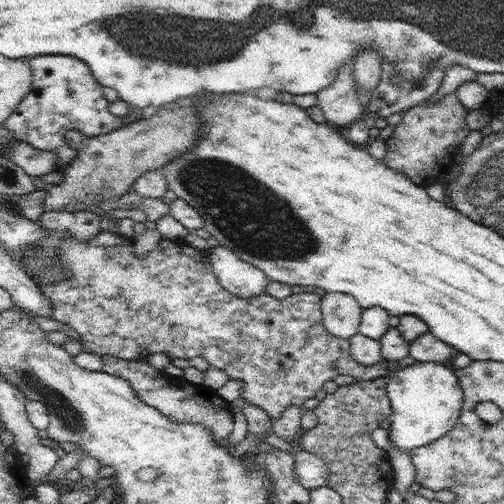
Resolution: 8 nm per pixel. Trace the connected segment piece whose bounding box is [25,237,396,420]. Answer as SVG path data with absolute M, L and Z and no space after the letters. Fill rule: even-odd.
M74 238L64 240L57 248L57 260L61 260L61 264L67 270L67 277L65 279L48 283L41 286L41 280L36 276L32 276L31 270L26 269L25 273L42 289L42 293L48 297L52 303L51 316L56 320L67 324L78 332L81 336L81 347L86 352L93 352L94 354L111 354L116 358L128 361L146 360L150 354L155 352L163 352L171 360L174 358L185 358L191 360L198 356L206 359L210 367L219 368L223 370L228 376L229 380L241 380L243 382L242 393L240 399L246 403L254 403L260 408L263 408L274 420L278 418L282 412L288 407L302 407L307 398L312 398L314 395L322 390L324 382L333 380L339 374L350 374L357 378L357 380L371 381L378 377L387 377L395 365L385 360L378 361L372 366L364 366L360 364L349 350L349 339L343 339L339 336L334 336L328 332L328 329L323 323L323 316L321 310L321 298L312 294L312 292L302 292L300 294L292 294L284 300L278 300L274 296L270 296L266 292L252 296L252 298L238 298L228 292L216 278L213 271L212 263L209 260L208 251L199 250L188 245L183 239L162 240L152 250L149 250L143 257L137 257L135 253L135 246L132 239L123 238L123 244L114 245L111 247L104 247L94 242L78 242Z

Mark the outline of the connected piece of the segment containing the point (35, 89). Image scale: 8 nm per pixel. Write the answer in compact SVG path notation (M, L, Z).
M35 56L30 58L32 71L31 91L18 104L15 111L5 120L5 126L18 141L31 144L40 150L51 150L58 158L58 171L74 161L76 151L66 142L68 132L79 130L84 136L100 136L108 134L126 124L122 117L114 116L104 96L102 86L92 74L91 68L74 56Z

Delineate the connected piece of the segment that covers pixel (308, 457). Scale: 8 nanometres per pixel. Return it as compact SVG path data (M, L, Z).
M305 450L294 453L294 474L296 480L306 488L318 488L328 482L330 469L327 464L315 454Z

